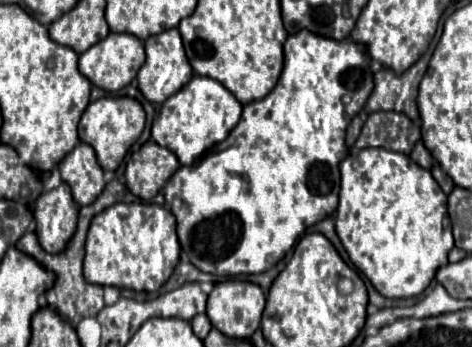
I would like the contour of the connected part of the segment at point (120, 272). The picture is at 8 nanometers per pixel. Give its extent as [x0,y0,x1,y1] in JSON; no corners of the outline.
[83,202,181,292]

